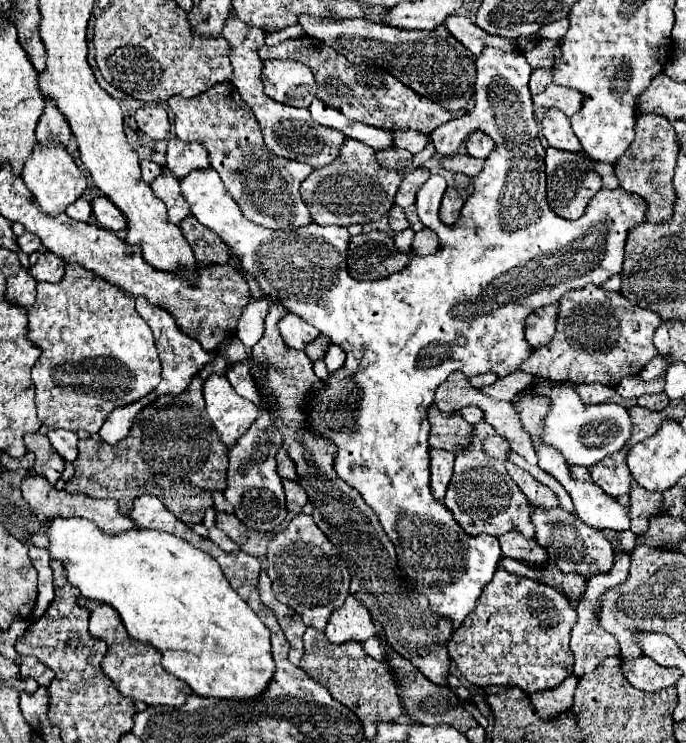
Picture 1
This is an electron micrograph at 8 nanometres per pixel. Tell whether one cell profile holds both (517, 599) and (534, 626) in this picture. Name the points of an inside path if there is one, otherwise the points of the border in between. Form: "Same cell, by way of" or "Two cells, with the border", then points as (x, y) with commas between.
Same cell, by way of (520, 614)

